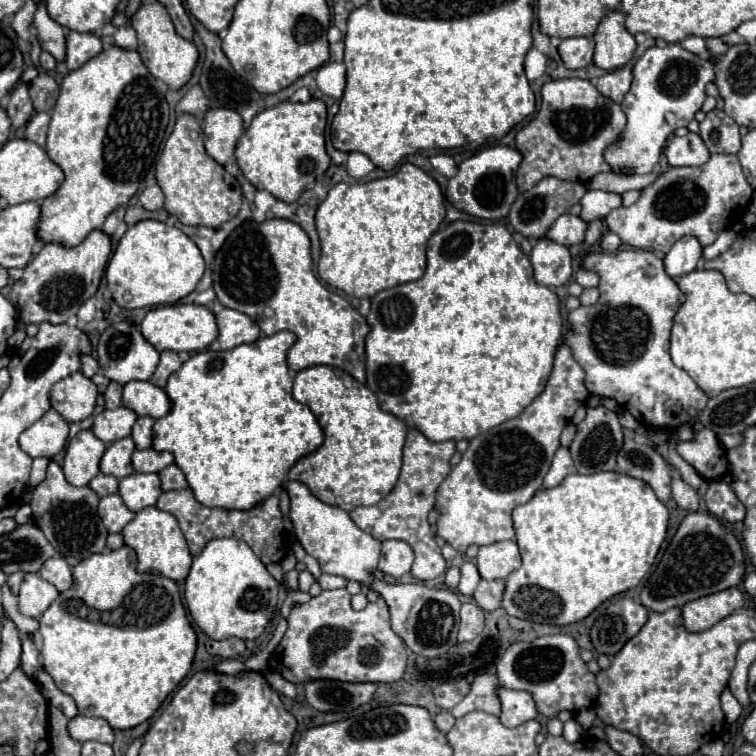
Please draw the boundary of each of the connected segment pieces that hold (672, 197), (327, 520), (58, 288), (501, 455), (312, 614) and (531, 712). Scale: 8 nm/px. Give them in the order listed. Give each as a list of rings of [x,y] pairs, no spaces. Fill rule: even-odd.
[[[712,154],[710,160],[698,168],[668,168],[656,182],[644,188],[636,204],[628,208],[622,206],[622,208],[612,210],[606,216],[606,224],[612,232],[616,232],[622,238],[624,244],[630,244],[634,248],[644,248],[644,250],[666,254],[678,238],[688,236],[688,234],[696,236],[702,246],[708,246],[718,238],[722,230],[730,228],[734,222],[738,222],[744,216],[752,192],[754,190],[748,184],[736,154]]]
[[[284,482],[284,488],[290,496],[290,514],[294,526],[294,536],[302,544],[302,548],[314,556],[320,562],[322,572],[336,574],[346,580],[354,580],[358,584],[370,584],[374,582],[374,572],[378,570],[380,560],[380,546],[382,542],[376,540],[372,534],[360,530],[350,514],[338,506],[328,506],[320,502],[306,484],[302,482]]]
[[[102,230],[90,232],[86,240],[74,248],[66,248],[62,244],[44,244],[44,248],[24,268],[24,276],[18,282],[14,282],[10,292],[10,302],[18,310],[20,320],[26,324],[62,324],[72,320],[80,306],[96,294],[110,252],[112,236]]]
[[[560,344],[554,358],[554,370],[544,392],[520,416],[472,438],[460,462],[438,486],[434,504],[434,510],[440,514],[436,522],[438,536],[460,554],[464,554],[470,544],[484,546],[500,540],[514,540],[514,526],[510,518],[512,508],[528,502],[542,488],[552,456],[560,446],[564,418],[568,424],[588,396],[584,370],[574,360],[570,346]]]
[[[346,588],[340,590],[326,590],[310,602],[292,608],[288,616],[288,630],[276,650],[270,656],[270,668],[280,672],[286,680],[298,684],[306,680],[318,678],[332,678],[332,680],[346,680],[346,682],[396,682],[404,674],[406,668],[406,646],[390,628],[390,616],[386,602],[380,598],[374,604],[368,604],[364,610],[356,612],[350,606],[350,594]]]
[[[498,686],[496,688],[496,696],[502,704],[502,712],[500,712],[500,722],[506,728],[516,728],[518,724],[524,724],[532,718],[536,718],[538,710],[536,704],[532,700],[532,696],[528,692],[522,690],[508,690]]]

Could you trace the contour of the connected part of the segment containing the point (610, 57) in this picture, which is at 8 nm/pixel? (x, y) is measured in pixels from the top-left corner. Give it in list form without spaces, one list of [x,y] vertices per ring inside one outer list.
[[[614,10],[604,16],[596,34],[594,34],[596,50],[594,64],[604,70],[614,70],[632,60],[636,50],[634,36],[624,26],[624,14]]]

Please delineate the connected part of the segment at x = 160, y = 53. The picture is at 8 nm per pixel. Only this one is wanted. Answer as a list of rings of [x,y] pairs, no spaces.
[[[144,2],[138,12],[132,16],[132,26],[138,34],[138,54],[142,58],[142,62],[146,64],[146,68],[150,70],[150,74],[158,80],[162,80],[170,90],[180,90],[194,72],[194,66],[198,62],[198,50],[196,44],[192,40],[182,38],[172,20],[170,14],[166,12],[166,8],[158,2]]]

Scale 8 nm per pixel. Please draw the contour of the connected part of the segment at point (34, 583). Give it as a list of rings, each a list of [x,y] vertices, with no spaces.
[[[26,574],[18,594],[18,610],[24,616],[38,618],[52,604],[56,596],[58,590],[50,582],[42,580],[40,574]]]

